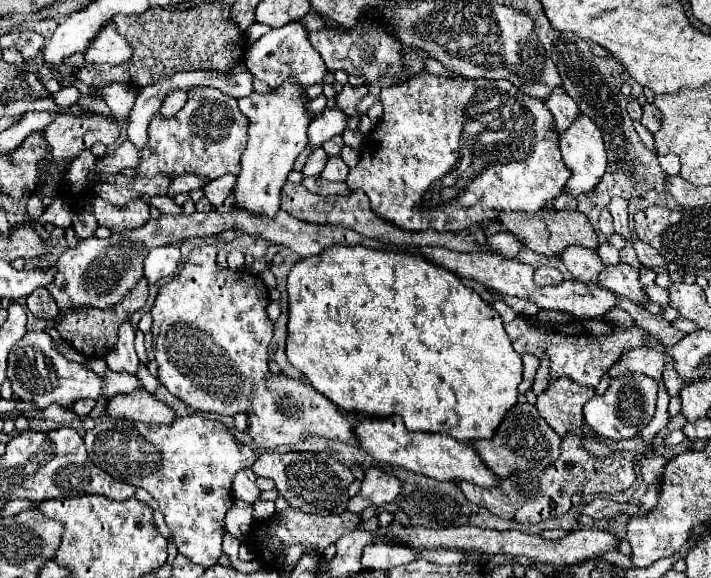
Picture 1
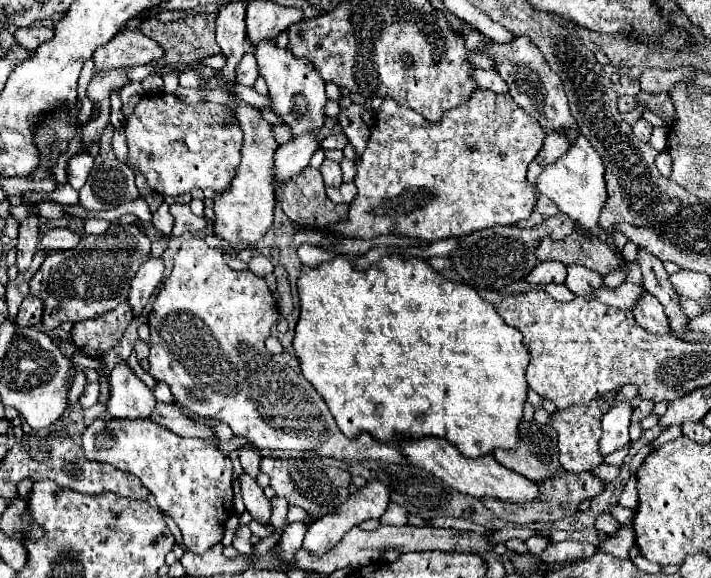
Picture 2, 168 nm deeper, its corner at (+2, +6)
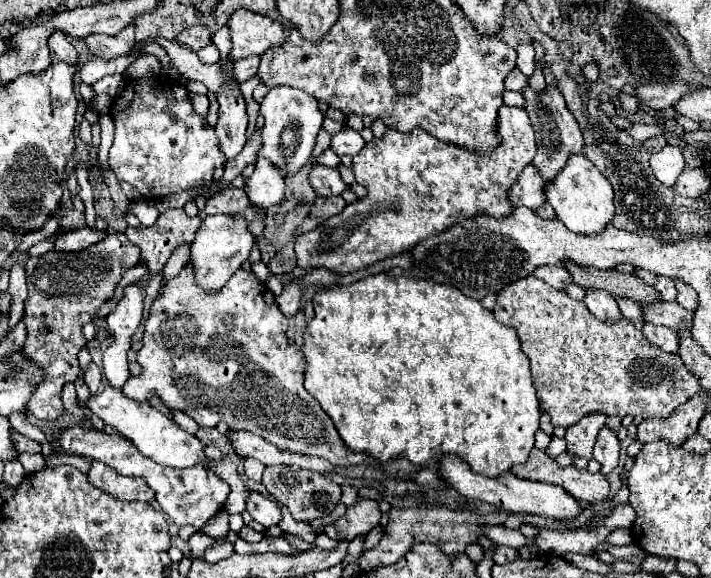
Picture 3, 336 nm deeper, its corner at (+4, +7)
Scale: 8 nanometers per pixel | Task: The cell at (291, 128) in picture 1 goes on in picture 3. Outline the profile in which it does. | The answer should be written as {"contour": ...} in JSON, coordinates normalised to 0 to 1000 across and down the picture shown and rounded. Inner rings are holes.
{"contour":[[[319,370],[291,374],[266,429],[266,453],[269,453],[277,495],[283,495],[283,502],[288,502],[291,509],[300,509],[302,502],[308,502],[328,478],[328,471],[333,471],[339,457],[350,446],[350,433],[356,429],[356,422],[359,422],[359,412],[347,398],[347,384],[342,377],[319,374]]]}

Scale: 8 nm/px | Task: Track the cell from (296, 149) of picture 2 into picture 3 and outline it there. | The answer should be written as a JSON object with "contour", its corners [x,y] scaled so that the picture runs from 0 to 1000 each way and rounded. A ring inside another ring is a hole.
{"contour":[[[361,277],[359,298],[345,315],[345,336],[359,360],[381,360],[398,349],[401,304],[376,277]]]}

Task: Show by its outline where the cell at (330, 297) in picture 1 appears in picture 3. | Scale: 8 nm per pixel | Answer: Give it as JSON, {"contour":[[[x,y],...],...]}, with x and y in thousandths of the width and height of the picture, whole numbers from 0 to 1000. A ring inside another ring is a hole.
{"contour":[[[527,474],[513,484],[496,488],[491,495],[468,495],[440,516],[443,529],[454,529],[460,536],[443,536],[443,550],[432,561],[426,581],[426,612],[432,619],[429,640],[429,671],[432,678],[451,699],[451,706],[468,727],[477,754],[496,782],[513,782],[533,799],[547,799],[556,792],[572,792],[584,806],[603,806],[620,799],[626,785],[640,785],[651,792],[662,806],[665,817],[699,827],[710,820],[724,803],[741,799],[744,782],[752,768],[752,747],[758,744],[761,723],[761,696],[752,682],[750,654],[744,644],[744,619],[736,612],[733,595],[722,567],[702,561],[688,536],[677,529],[677,522],[654,516],[643,498],[612,491],[609,484],[584,484],[584,481],[547,481],[541,474]]]}

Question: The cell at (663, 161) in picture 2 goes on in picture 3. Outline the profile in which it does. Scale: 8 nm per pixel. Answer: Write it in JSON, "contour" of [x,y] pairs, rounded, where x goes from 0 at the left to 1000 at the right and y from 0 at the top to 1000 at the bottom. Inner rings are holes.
{"contour":[[[935,253],[932,260],[916,266],[913,284],[916,284],[916,294],[918,294],[921,308],[935,322],[947,322],[952,304],[963,294],[961,266],[949,253]]]}

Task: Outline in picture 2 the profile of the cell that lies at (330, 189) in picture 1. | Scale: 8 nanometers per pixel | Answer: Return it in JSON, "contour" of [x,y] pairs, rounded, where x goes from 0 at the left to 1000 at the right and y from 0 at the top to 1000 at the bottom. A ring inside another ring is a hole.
{"contour":[[[480,317],[480,324],[457,324],[457,330],[468,351],[494,351],[502,337],[499,317]]]}

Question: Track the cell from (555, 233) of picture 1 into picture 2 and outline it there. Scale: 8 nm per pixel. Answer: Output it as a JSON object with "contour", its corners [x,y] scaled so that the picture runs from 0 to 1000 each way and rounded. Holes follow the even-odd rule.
{"contour":[[[797,407],[797,413],[789,417],[764,413],[764,420],[752,427],[752,441],[758,452],[786,452],[795,458],[814,455],[842,469],[845,476],[862,462],[876,462],[876,448],[871,452],[854,420],[845,413],[820,413],[820,407]]]}

